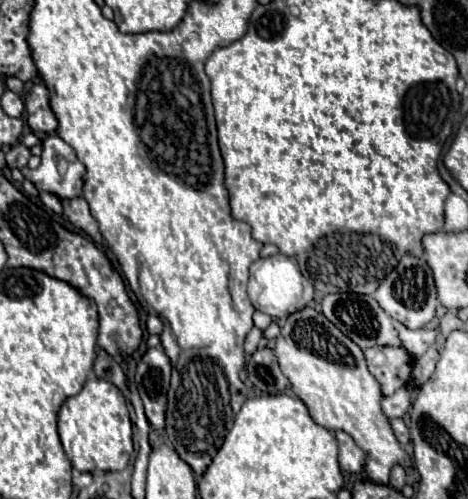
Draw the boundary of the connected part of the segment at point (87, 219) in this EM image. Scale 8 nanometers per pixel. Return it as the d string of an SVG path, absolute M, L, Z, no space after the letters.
M79 197L79 199L67 199L67 203L63 203L63 209L65 209L67 219L69 219L75 227L83 229L83 231L95 241L95 245L101 245L101 243L103 243L103 237L101 237L101 233L99 233L97 221L95 221L93 215L89 213L89 205L87 205L87 201L85 201L83 197Z

